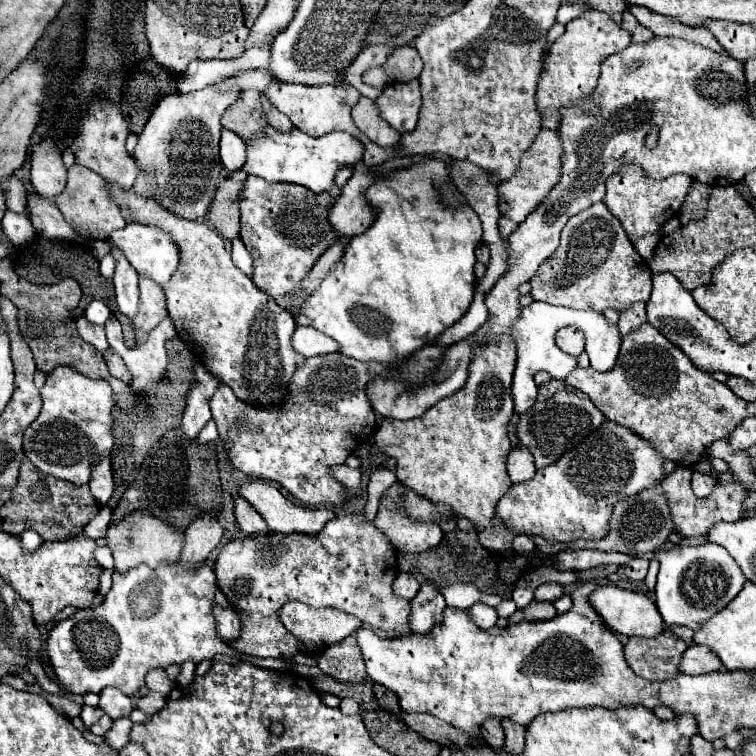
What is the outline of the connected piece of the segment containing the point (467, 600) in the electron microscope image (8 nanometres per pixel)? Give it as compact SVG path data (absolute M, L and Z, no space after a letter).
M457 582L457 584L451 584L447 588L439 588L439 586L435 586L435 588L445 596L447 606L451 606L455 610L467 610L475 602L483 602L487 606L497 606L503 600L501 596L489 596L489 594L481 592L475 584Z

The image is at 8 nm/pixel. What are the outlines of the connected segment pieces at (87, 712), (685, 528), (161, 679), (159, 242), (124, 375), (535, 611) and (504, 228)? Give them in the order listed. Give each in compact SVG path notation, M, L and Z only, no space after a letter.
M83 706L83 712L81 712L81 720L85 724L85 728L91 728L95 724L95 720L99 720L103 716L103 710L101 708L91 708L91 706Z
M677 466L663 482L661 482L661 492L667 498L667 506L671 510L671 520L675 526L675 532L683 538L695 538L707 534L717 522L735 522L745 516L743 502L749 496L749 490L735 480L733 472L727 470L723 474L717 474L717 486L713 488L709 498L697 498L691 490L691 470Z
M159 668L159 670L151 670L151 672L147 674L147 688L149 688L149 690L161 692L161 694L169 694L173 686L175 686L175 684L173 684L171 680L167 680L165 670L161 670L161 668Z
M137 222L127 224L123 230L114 230L110 240L113 242L113 246L117 246L125 254L125 258L131 262L131 266L139 274L153 278L159 286L163 286L173 276L173 272L177 270L177 266L181 262L181 254L179 254L175 240L165 230L155 228L155 226L143 226Z
M111 350L105 354L105 358L107 358L107 366L109 366L109 370L111 370L111 376L119 378L119 380L121 380L121 382L125 382L125 384L131 384L133 376L131 376L131 372L127 370L127 366L125 366L123 358L121 358L121 356L117 356L117 354L115 354L115 352L111 352Z
M531 602L525 610L517 610L513 616L508 618L508 624L517 624L523 620L527 622L541 622L541 620L551 620L557 616L557 610L553 604L545 602Z
M501 216L501 218L499 218L499 232L501 232L501 238L507 240L509 234L513 234L513 230L517 230L517 226L519 226L517 222L509 220L507 216Z

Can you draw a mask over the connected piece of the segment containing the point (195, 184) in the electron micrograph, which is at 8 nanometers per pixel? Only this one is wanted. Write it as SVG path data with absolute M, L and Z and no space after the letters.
M211 84L191 94L169 94L153 110L135 146L135 160L139 166L155 168L155 182L159 186L159 204L187 220L205 218L219 186L219 138L223 132L221 118L225 110L239 98L239 88L221 90Z

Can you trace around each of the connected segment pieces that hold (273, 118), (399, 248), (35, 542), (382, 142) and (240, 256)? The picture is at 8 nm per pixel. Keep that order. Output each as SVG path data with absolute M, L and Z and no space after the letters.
M263 96L263 108L265 108L265 114L267 114L269 124L271 124L277 132L289 134L289 132L293 132L293 130L295 130L295 126L291 124L291 120L289 120L285 114L281 114L275 106L271 106L271 102L267 102L267 98L265 98L265 96Z
M425 160L421 164L413 164L407 170L397 170L395 178L387 178L387 182L379 182L379 186L371 186L371 190L367 190L367 198L371 198L371 204L379 210L375 222L369 226L369 230L365 230L363 234L351 238L343 258L331 268L331 272L327 274L327 278L321 282L321 286L317 290L313 290L311 294L303 296L299 294L285 294L285 296L271 296L267 294L271 300L275 300L283 310L293 312L297 310L299 314L307 316L311 320L311 326L323 334L327 334L329 338L333 338L339 344L339 354L353 358L357 362L363 364L383 364L383 366L395 366L395 364L403 364L407 362L407 358L411 358L417 350L421 350L427 344L433 344L449 326L453 326L455 322L459 322L465 312L471 306L473 300L473 292L475 292L475 278L473 278L473 264L475 264L475 246L481 242L481 222L477 218L477 214L473 210L447 210L447 206L439 206L439 202L435 202L435 186L439 186L439 182L443 182L443 178L447 176L447 168L441 160Z
M25 530L23 534L21 534L21 548L23 548L23 552L35 552L35 550L39 550L43 546L43 538L37 534L37 532L33 532L33 530Z
M361 98L357 106L353 106L353 122L357 128L375 144L379 146L393 146L393 142L399 142L399 134L395 136L393 128L379 118L377 106L369 98Z
M235 238L235 240L233 240L233 250L231 250L231 254L233 254L235 266L237 266L239 270L243 270L247 276L251 276L251 274L253 274L253 260L251 260L251 254L247 252L247 248L243 246L241 238Z

